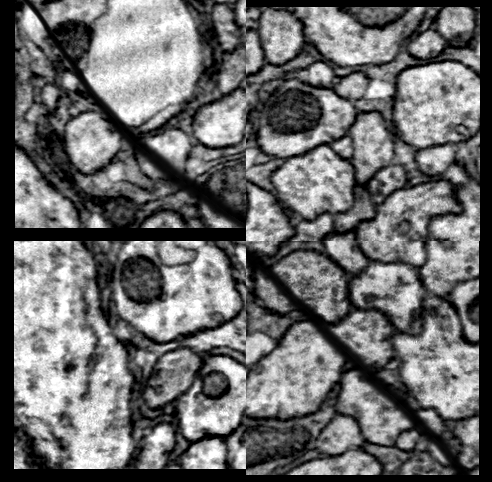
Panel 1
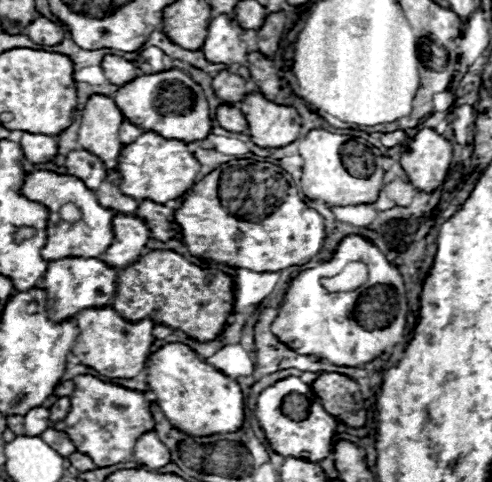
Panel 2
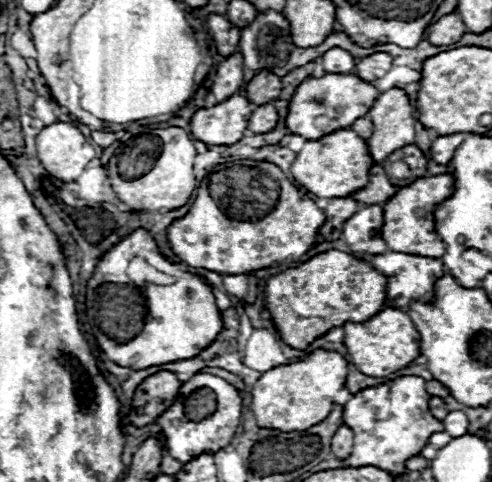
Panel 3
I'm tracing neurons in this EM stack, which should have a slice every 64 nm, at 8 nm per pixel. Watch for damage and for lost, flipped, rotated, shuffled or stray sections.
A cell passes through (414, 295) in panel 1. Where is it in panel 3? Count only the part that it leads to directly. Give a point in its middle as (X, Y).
(410, 277)

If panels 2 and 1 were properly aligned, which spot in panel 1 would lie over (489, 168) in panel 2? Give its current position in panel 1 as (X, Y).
(24, 148)

